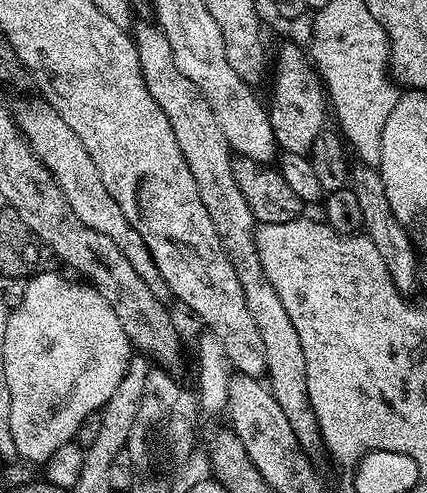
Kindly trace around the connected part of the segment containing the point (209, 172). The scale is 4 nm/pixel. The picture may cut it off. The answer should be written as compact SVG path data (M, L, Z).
M152 22L138 25L134 31L134 43L142 78L154 102L158 102L162 114L166 114L170 130L174 130L178 150L182 150L182 158L186 158L190 174L194 174L198 198L202 198L202 206L206 206L206 214L210 214L210 222L214 222L214 230L218 230L218 238L234 266L238 283L242 286L246 310L250 310L250 318L254 318L258 334L262 336L262 350L266 354L266 385L278 405L282 406L301 447L305 450L321 447L320 427L308 401L306 358L302 354L302 342L298 342L298 330L294 328L294 322L290 322L290 314L286 314L286 306L282 306L278 290L270 286L262 270L256 245L258 221L252 216L250 206L246 206L246 198L242 198L238 182L234 182L234 153L226 142L226 134L222 134L222 129L214 118L214 110L210 110L198 86L194 86L194 82L190 82L190 78L186 78L186 74L174 66L170 42L161 28Z

